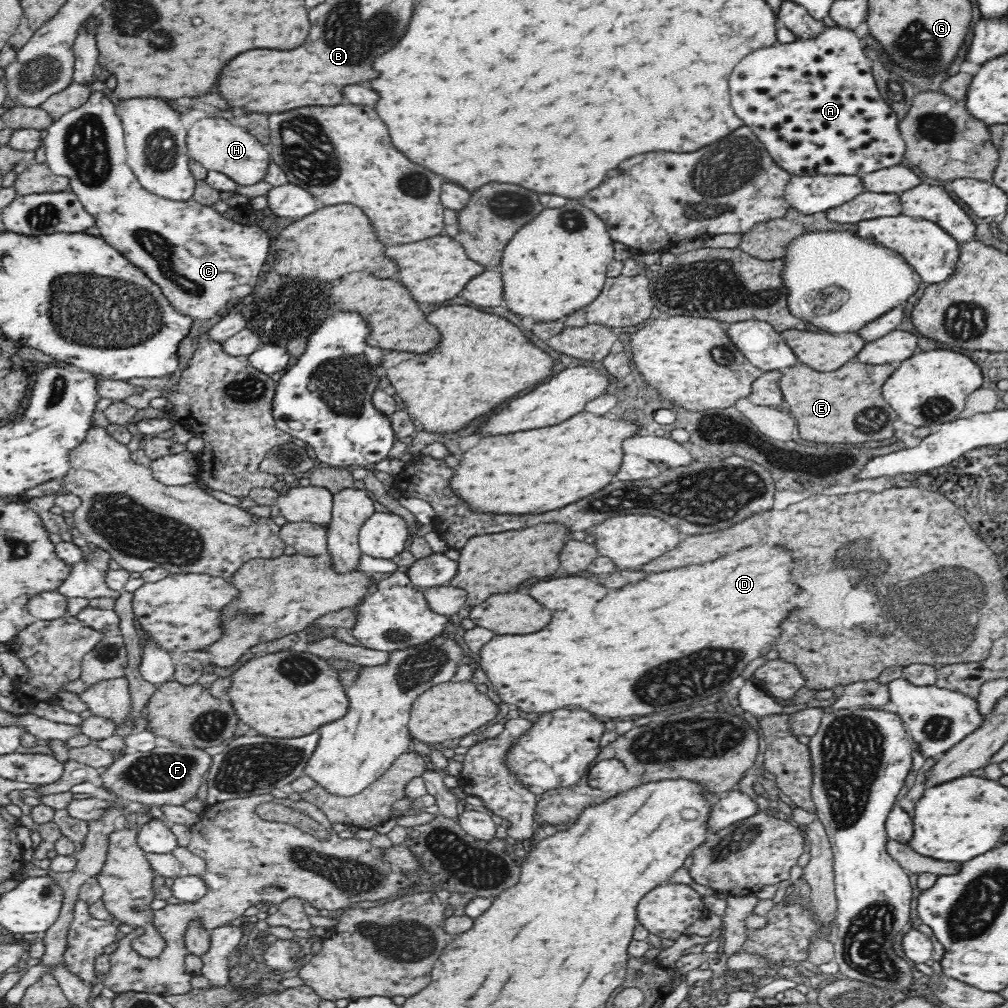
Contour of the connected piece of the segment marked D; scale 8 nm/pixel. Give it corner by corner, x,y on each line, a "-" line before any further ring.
757,543
750,548
746,547
738,550
738,552
730,552
714,562
706,562
706,564
698,564
698,566
686,566
686,568
675,568
663,571
660,574
650,573
648,576
634,582
634,584
626,584
624,588
607,589
600,584
594,583
594,592
600,596
600,592
606,590
606,594
602,598
592,596
586,590
576,590
572,588
572,596
566,602
568,606
564,610
553,610
552,622
536,632
536,634
520,634
518,635
494,635
490,642
487,642
481,648
481,654
477,657
478,662
482,665
486,676
490,682
494,684
495,690
502,698
503,703
508,703
512,707
523,710
526,713
536,712
538,714
562,708
562,706
582,706
586,710
590,710
594,716
606,716
606,718
620,718
620,716
646,716
652,712
660,712
660,710
672,710
672,708
682,708
688,706
692,702
698,703
708,696
712,696
720,690
722,684
726,684
728,680
740,676
744,672
744,668
754,660
764,656
766,652
770,652
780,636
780,624
782,620
786,620
786,616
802,606
808,606
810,602
810,594
802,588
798,588
792,580
792,568
794,568
795,550
784,550
780,546
770,544

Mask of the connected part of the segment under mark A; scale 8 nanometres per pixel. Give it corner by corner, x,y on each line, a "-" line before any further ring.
828,27
828,30
822,36
818,36
818,38
796,40
786,44
776,42
772,46
755,50
742,58
738,62
738,66
734,66
732,74
730,74
728,86
730,105
732,105
734,114
737,114
743,125
756,135
756,138
762,142
763,148
772,157
772,160
777,166
786,170
786,173
794,176
854,175
861,177
883,168
890,168
904,163
903,158
905,156
906,145
899,131
897,114
892,110
889,103
882,98
873,75
873,70
871,69
871,62
868,60
864,50
863,40
858,38
852,29

